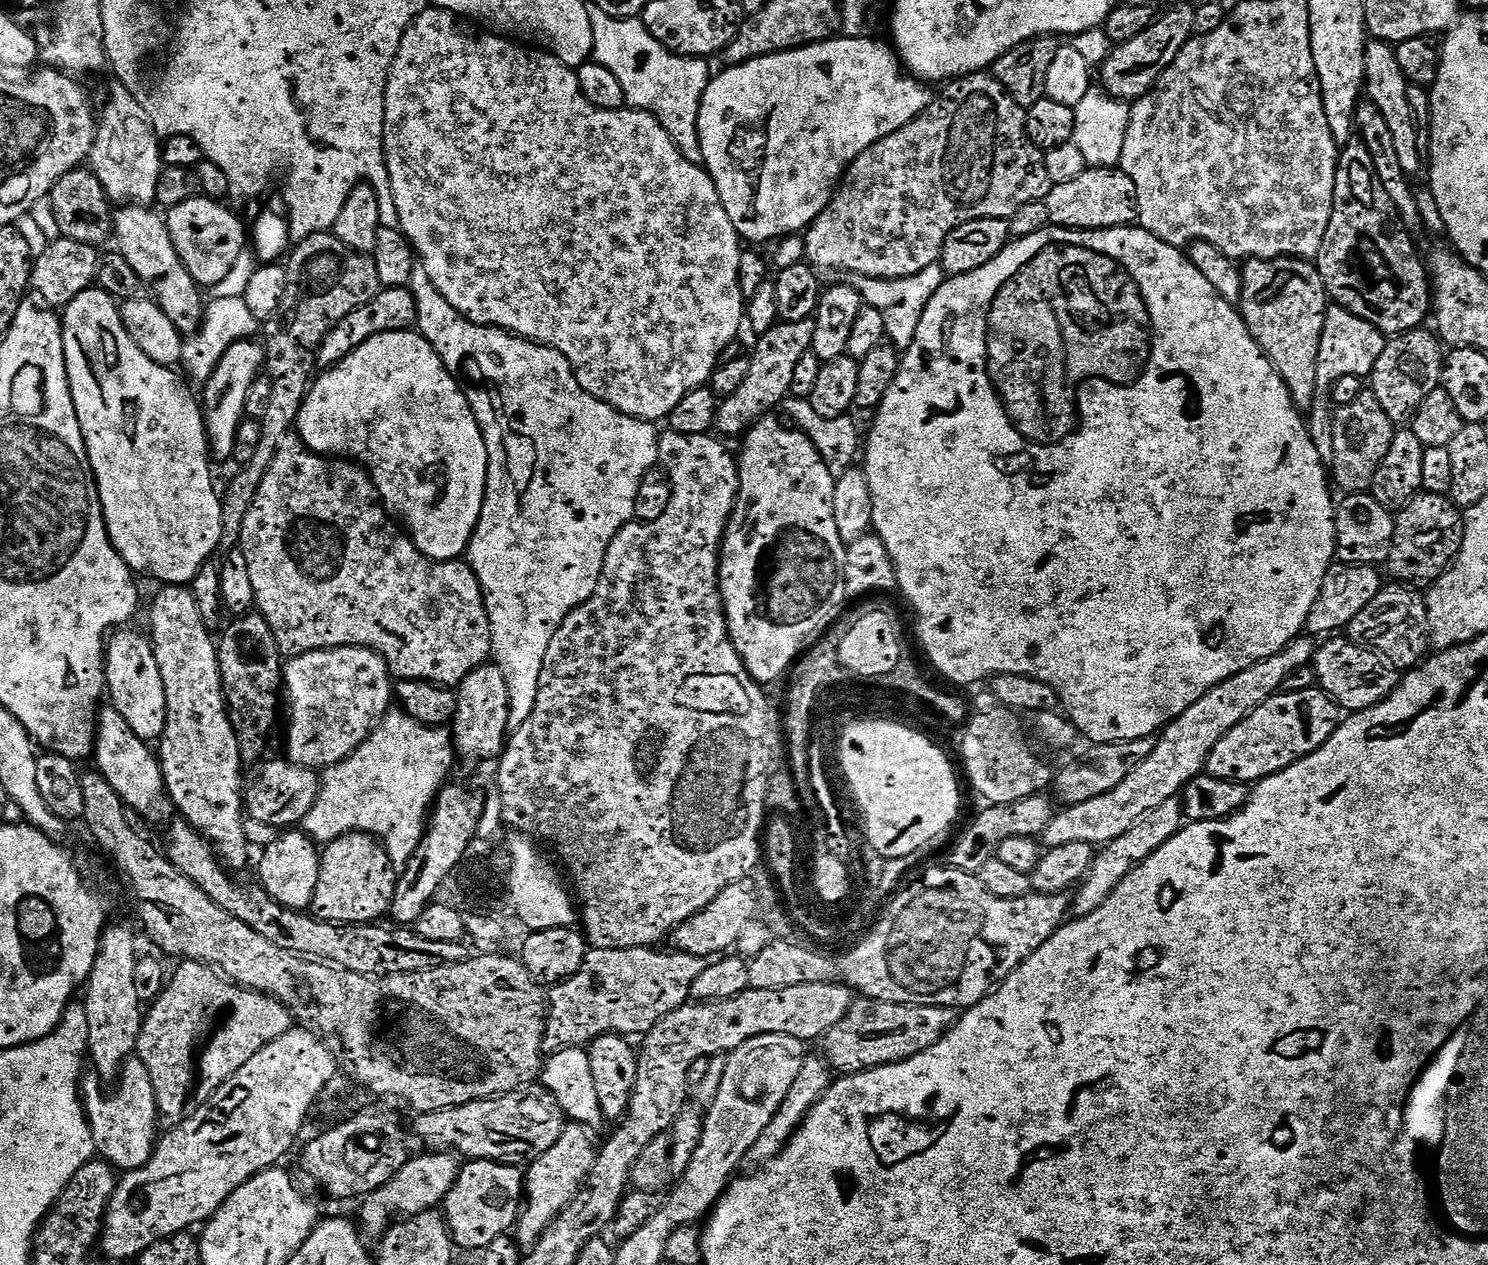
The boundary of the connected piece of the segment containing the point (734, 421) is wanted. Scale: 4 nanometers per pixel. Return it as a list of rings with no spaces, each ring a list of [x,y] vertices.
[[[815,319],[786,320],[778,322],[768,332],[759,333],[756,349],[748,360],[746,378],[734,394],[723,397],[716,410],[715,431],[721,437],[743,437],[744,433],[772,407],[779,405],[789,395],[794,368],[803,356],[811,353]]]

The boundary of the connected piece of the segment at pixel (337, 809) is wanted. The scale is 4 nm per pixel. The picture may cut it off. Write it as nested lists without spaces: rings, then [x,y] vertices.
[[[402,710],[385,712],[368,733],[368,737],[346,759],[323,773],[320,793],[302,822],[303,831],[317,842],[336,840],[347,832],[366,832],[383,844],[393,865],[407,865],[424,837],[426,821],[436,794],[449,779],[452,756],[454,757],[454,741],[447,727],[423,724]]]

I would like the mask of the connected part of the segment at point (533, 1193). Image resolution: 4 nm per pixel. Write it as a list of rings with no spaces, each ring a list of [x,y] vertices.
[[[565,1123],[554,1146],[550,1146],[550,1150],[546,1150],[541,1156],[535,1157],[529,1163],[532,1165],[526,1168],[526,1203],[514,1228],[515,1239],[521,1245],[535,1244],[584,1184],[588,1171],[594,1166],[598,1151],[597,1145],[592,1145],[588,1132],[589,1129],[583,1124]]]

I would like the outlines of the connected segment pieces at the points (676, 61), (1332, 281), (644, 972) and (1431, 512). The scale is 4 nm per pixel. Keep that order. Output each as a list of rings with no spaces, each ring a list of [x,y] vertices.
[[[588,4],[590,22],[594,30],[594,46],[592,55],[595,63],[606,66],[618,82],[622,82],[622,94],[624,103],[633,110],[648,112],[656,117],[656,120],[670,134],[670,138],[680,148],[680,153],[687,160],[700,160],[700,139],[698,138],[698,114],[700,113],[700,103],[704,97],[704,91],[710,79],[708,72],[709,61],[704,58],[694,56],[680,56],[677,52],[672,52],[658,38],[646,30],[643,19],[633,18],[630,20],[616,20],[612,16],[607,16],[603,10],[593,4]]]
[[[1358,138],[1343,141],[1336,157],[1330,226],[1326,226],[1326,236],[1322,238],[1322,246],[1314,258],[1325,292],[1339,307],[1370,322],[1370,326],[1384,333],[1385,337],[1391,338],[1401,332],[1421,327],[1425,323],[1424,319],[1427,316],[1429,319],[1430,316],[1432,293],[1430,272],[1422,256],[1420,260],[1416,253],[1416,244],[1417,241],[1400,221],[1394,202],[1390,202],[1390,194],[1386,194],[1386,186],[1382,186],[1378,170],[1374,170],[1374,158],[1370,158],[1370,150],[1366,150],[1366,146]]]
[[[650,946],[589,949],[579,970],[551,987],[548,994],[550,1013],[545,1035],[549,1039],[555,1038],[555,1043],[563,1047],[586,1046],[608,1031],[624,1036],[647,1035],[666,1012],[685,1003],[691,995],[694,979],[698,978],[706,963],[703,957],[690,955],[689,952],[671,950],[672,952],[666,953],[660,950],[662,949]]]
[[[1428,491],[1416,494],[1394,516],[1396,525],[1392,543],[1387,549],[1388,572],[1396,582],[1425,580],[1431,582],[1455,560],[1464,537],[1461,509],[1447,495]]]

